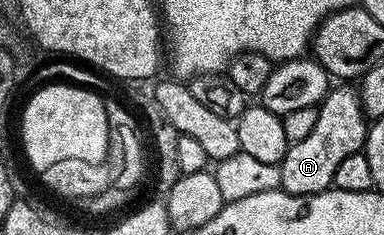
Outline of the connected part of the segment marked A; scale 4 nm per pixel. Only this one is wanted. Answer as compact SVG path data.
M331 87L326 93L325 100L318 105L317 109L318 117L312 134L308 134L304 142L291 144L286 149L280 165L281 191L293 196L311 196L331 187L340 162L344 162L348 154L363 151L366 146L368 117L362 111L362 100L353 87Z

